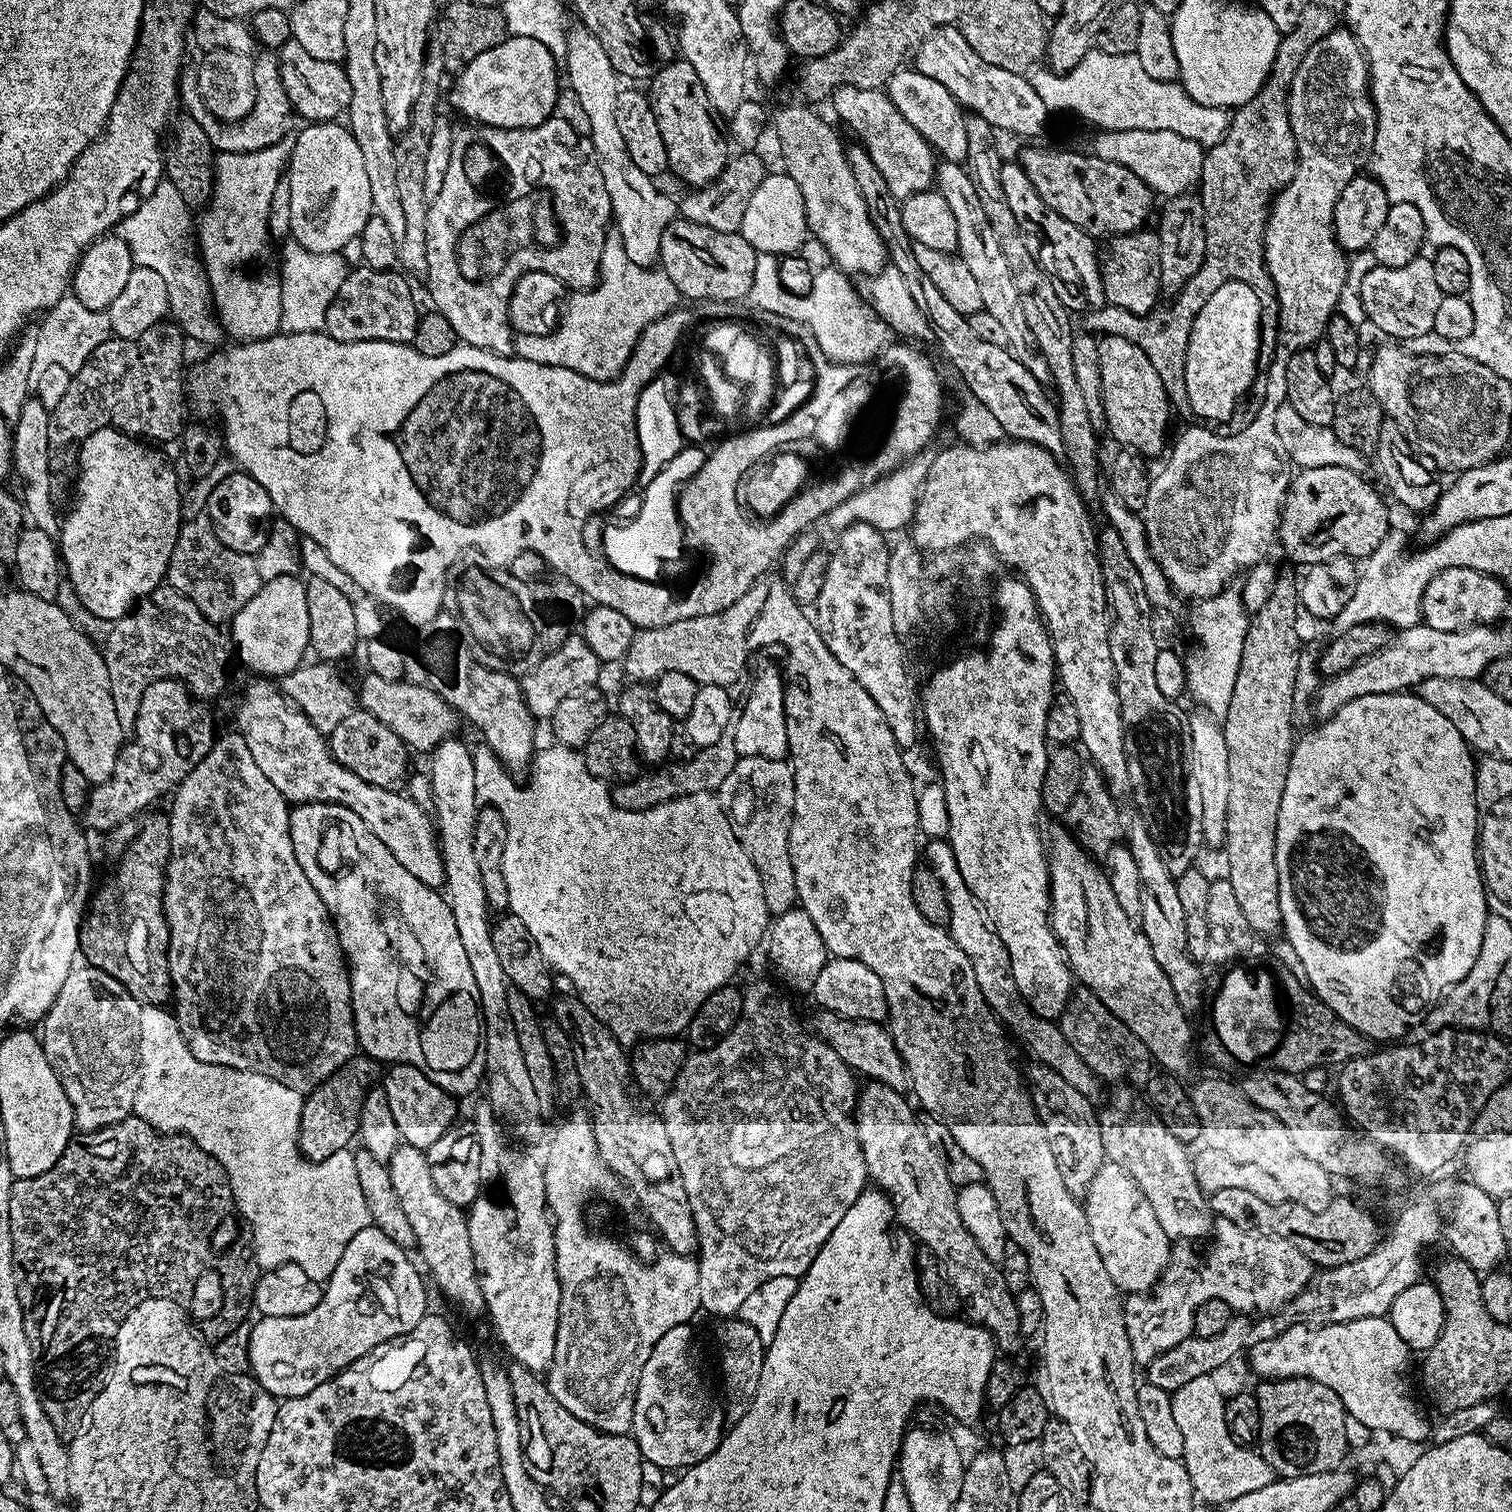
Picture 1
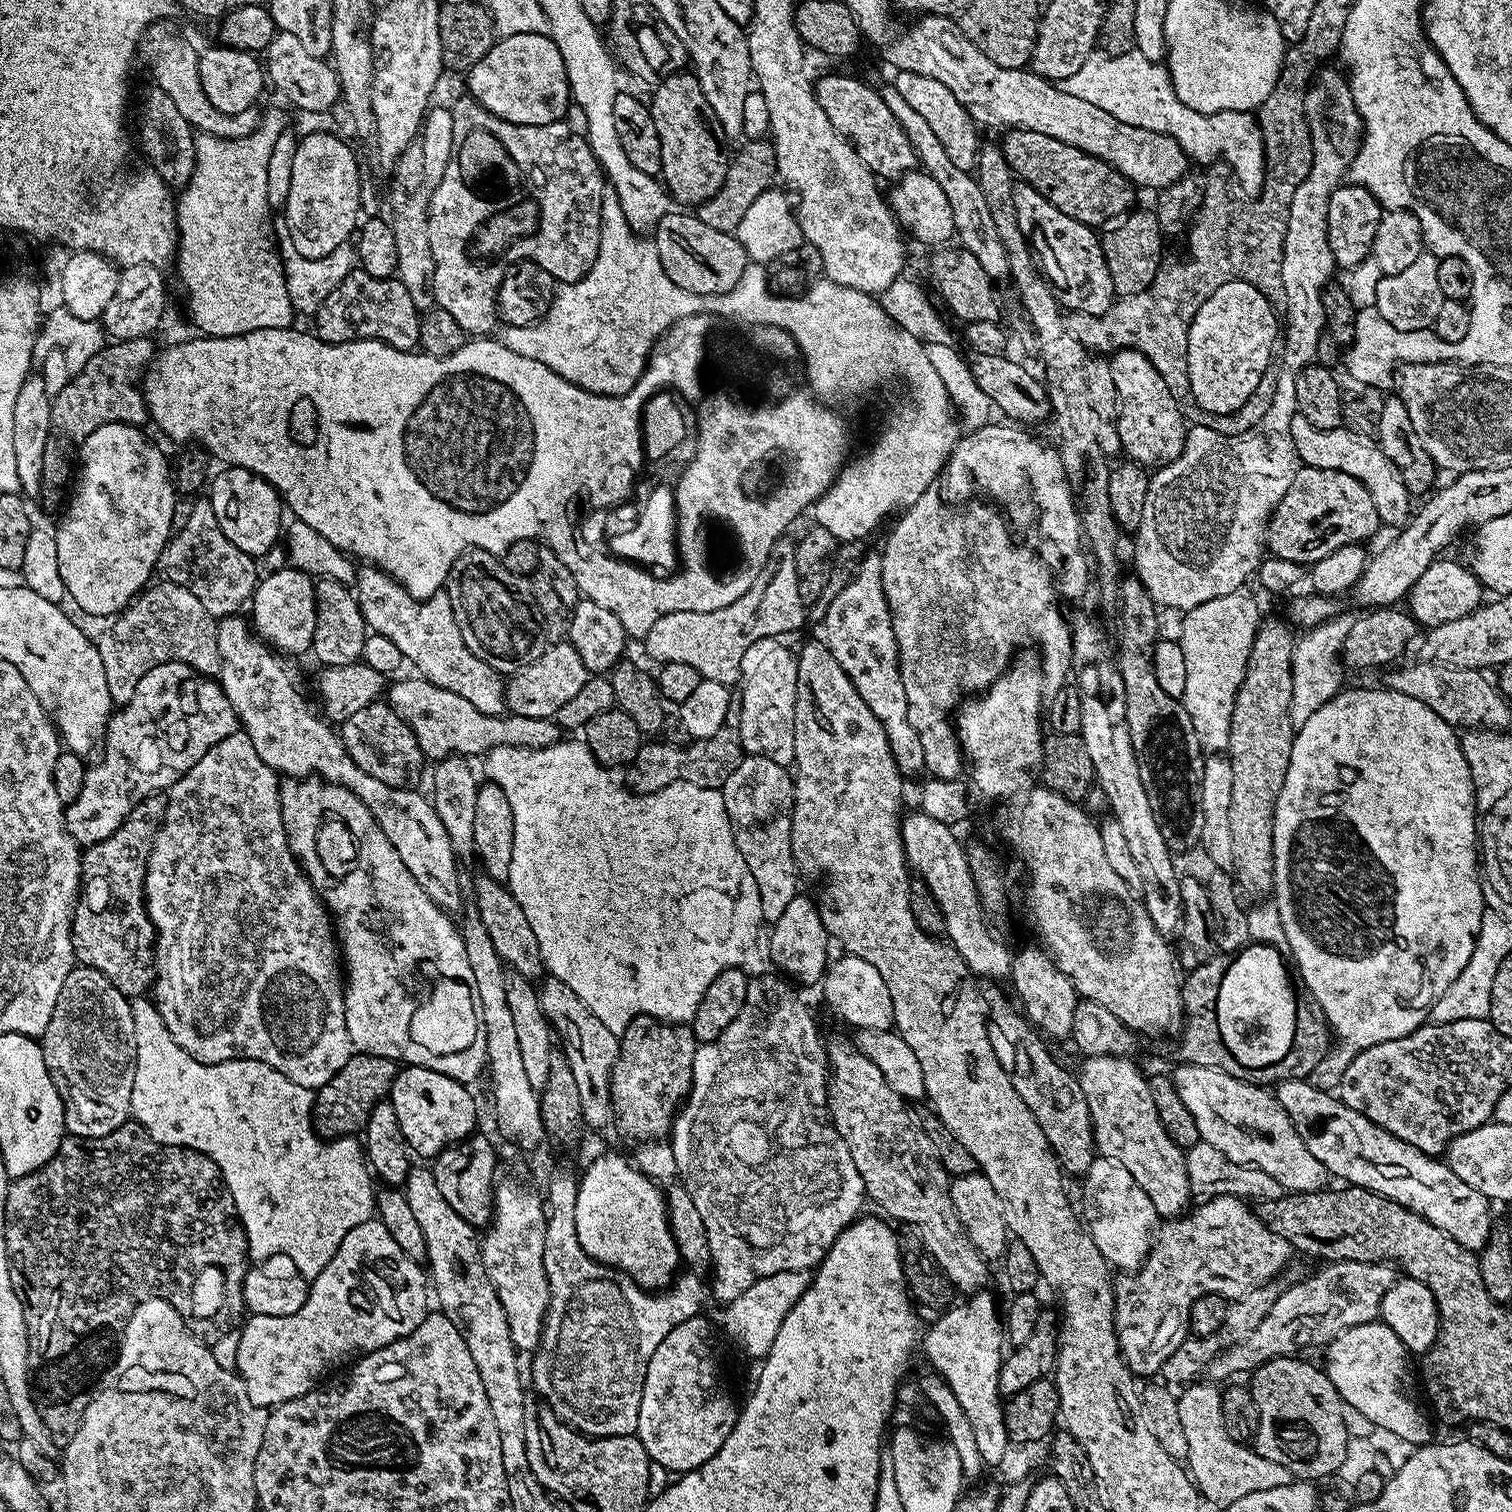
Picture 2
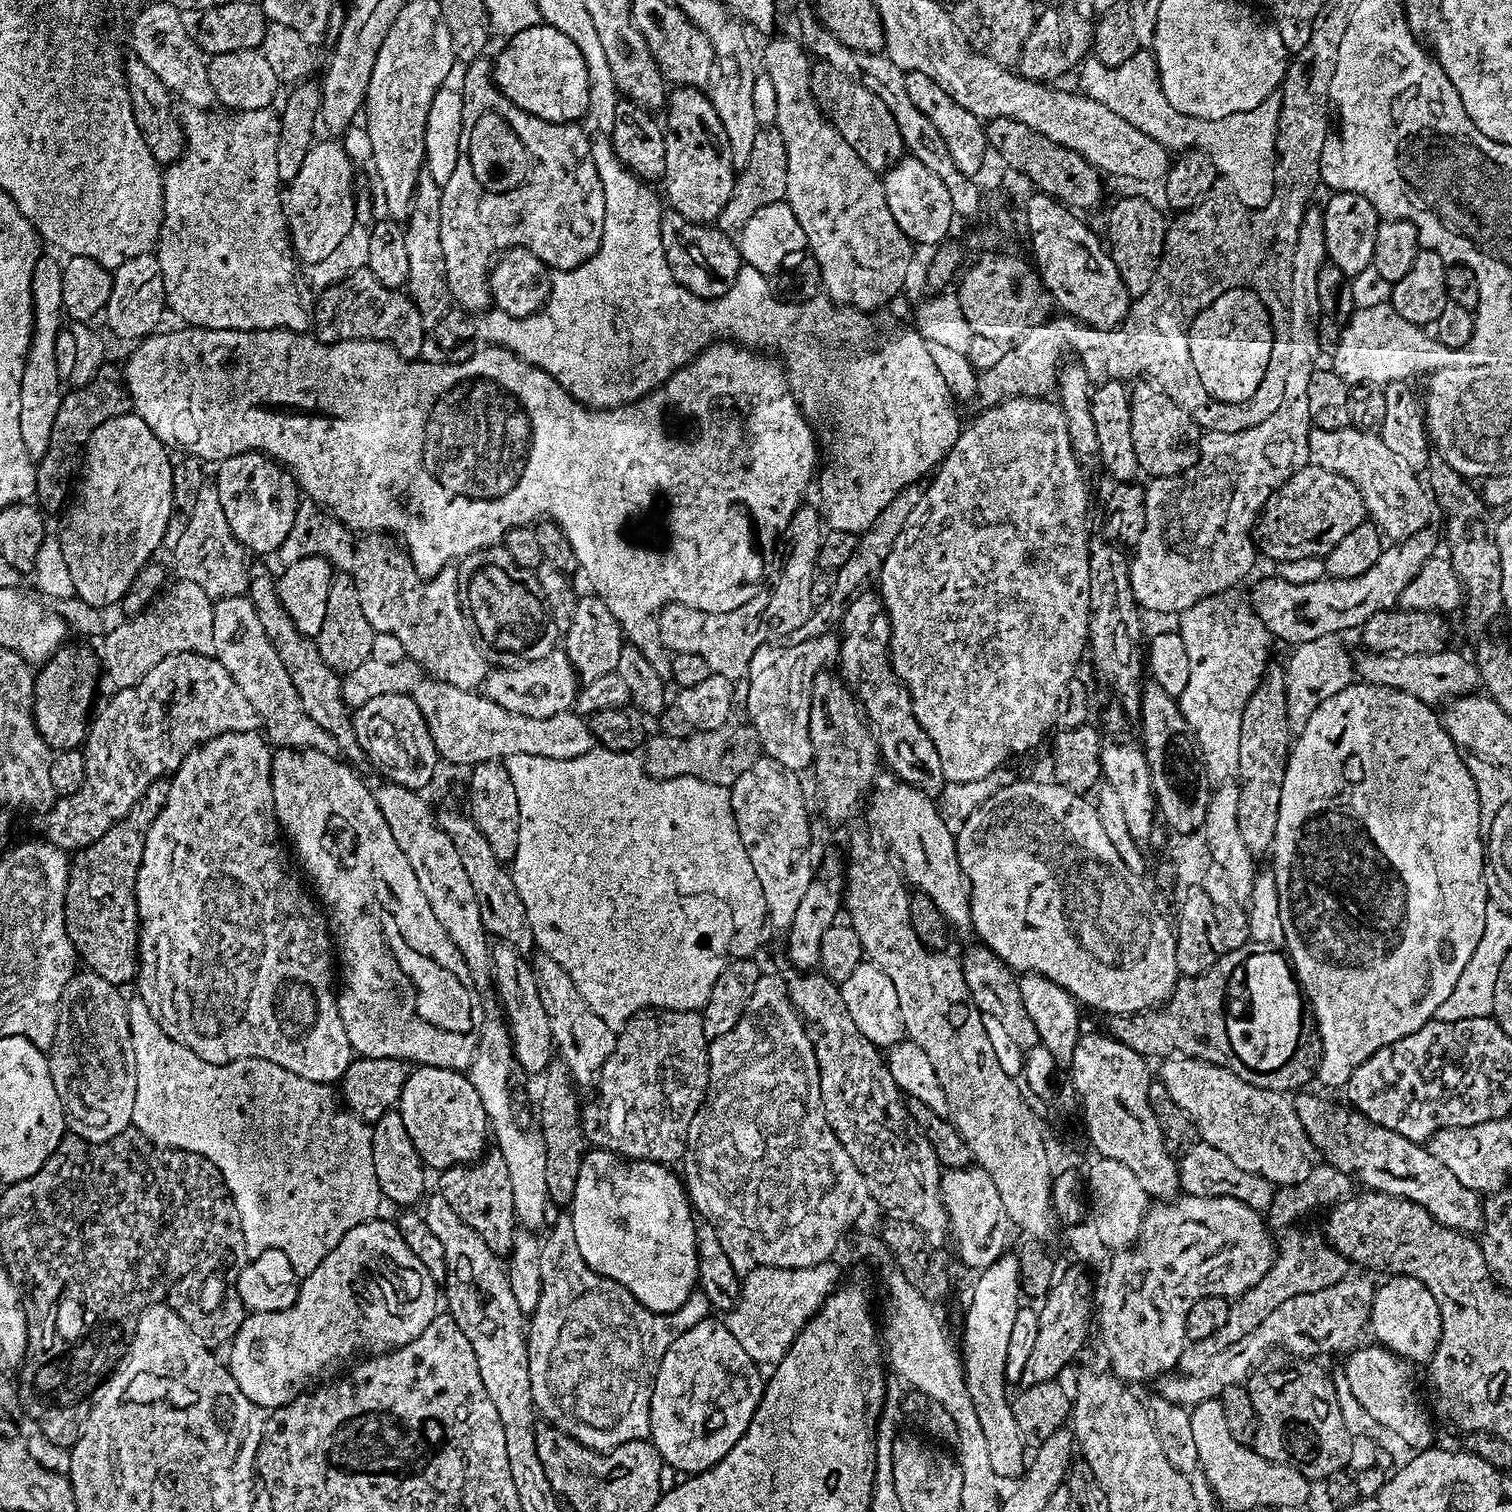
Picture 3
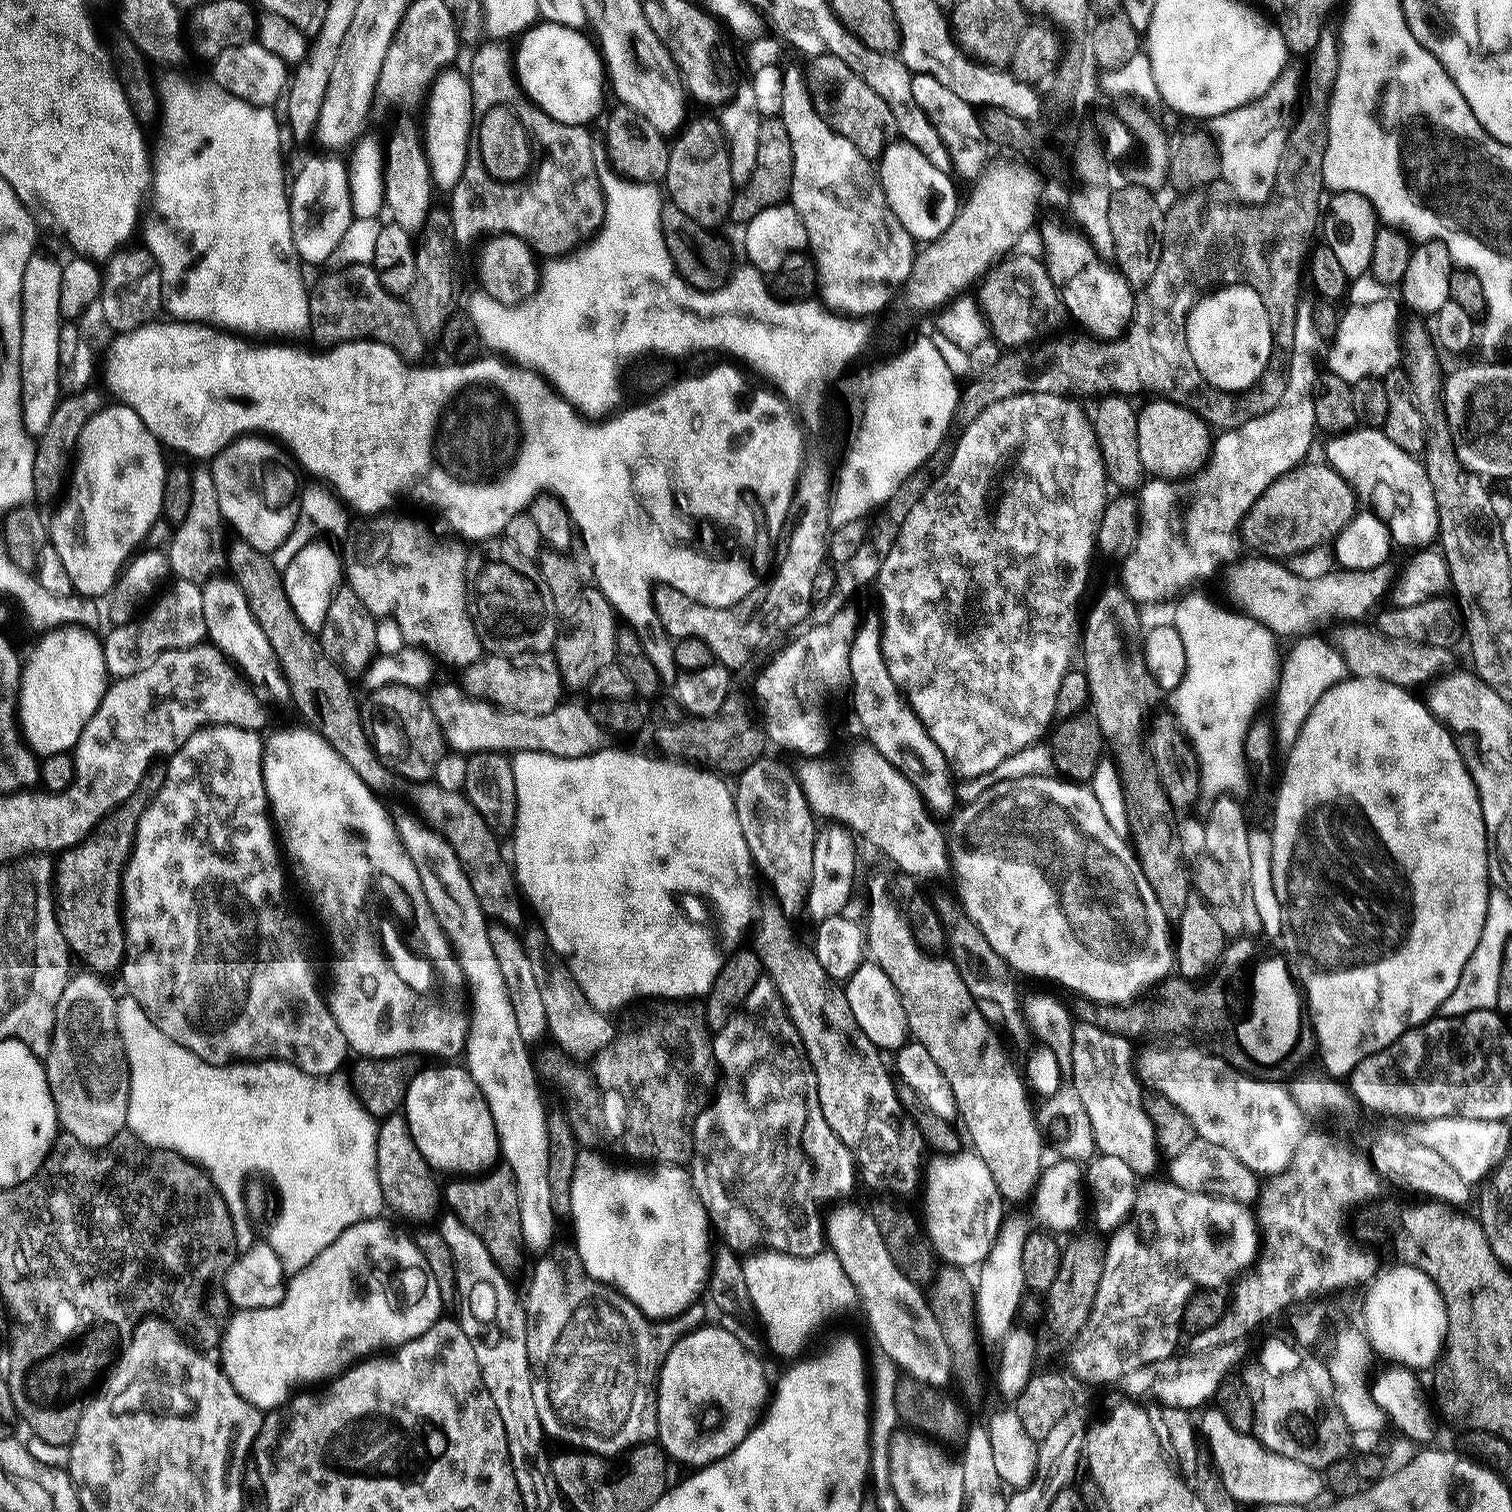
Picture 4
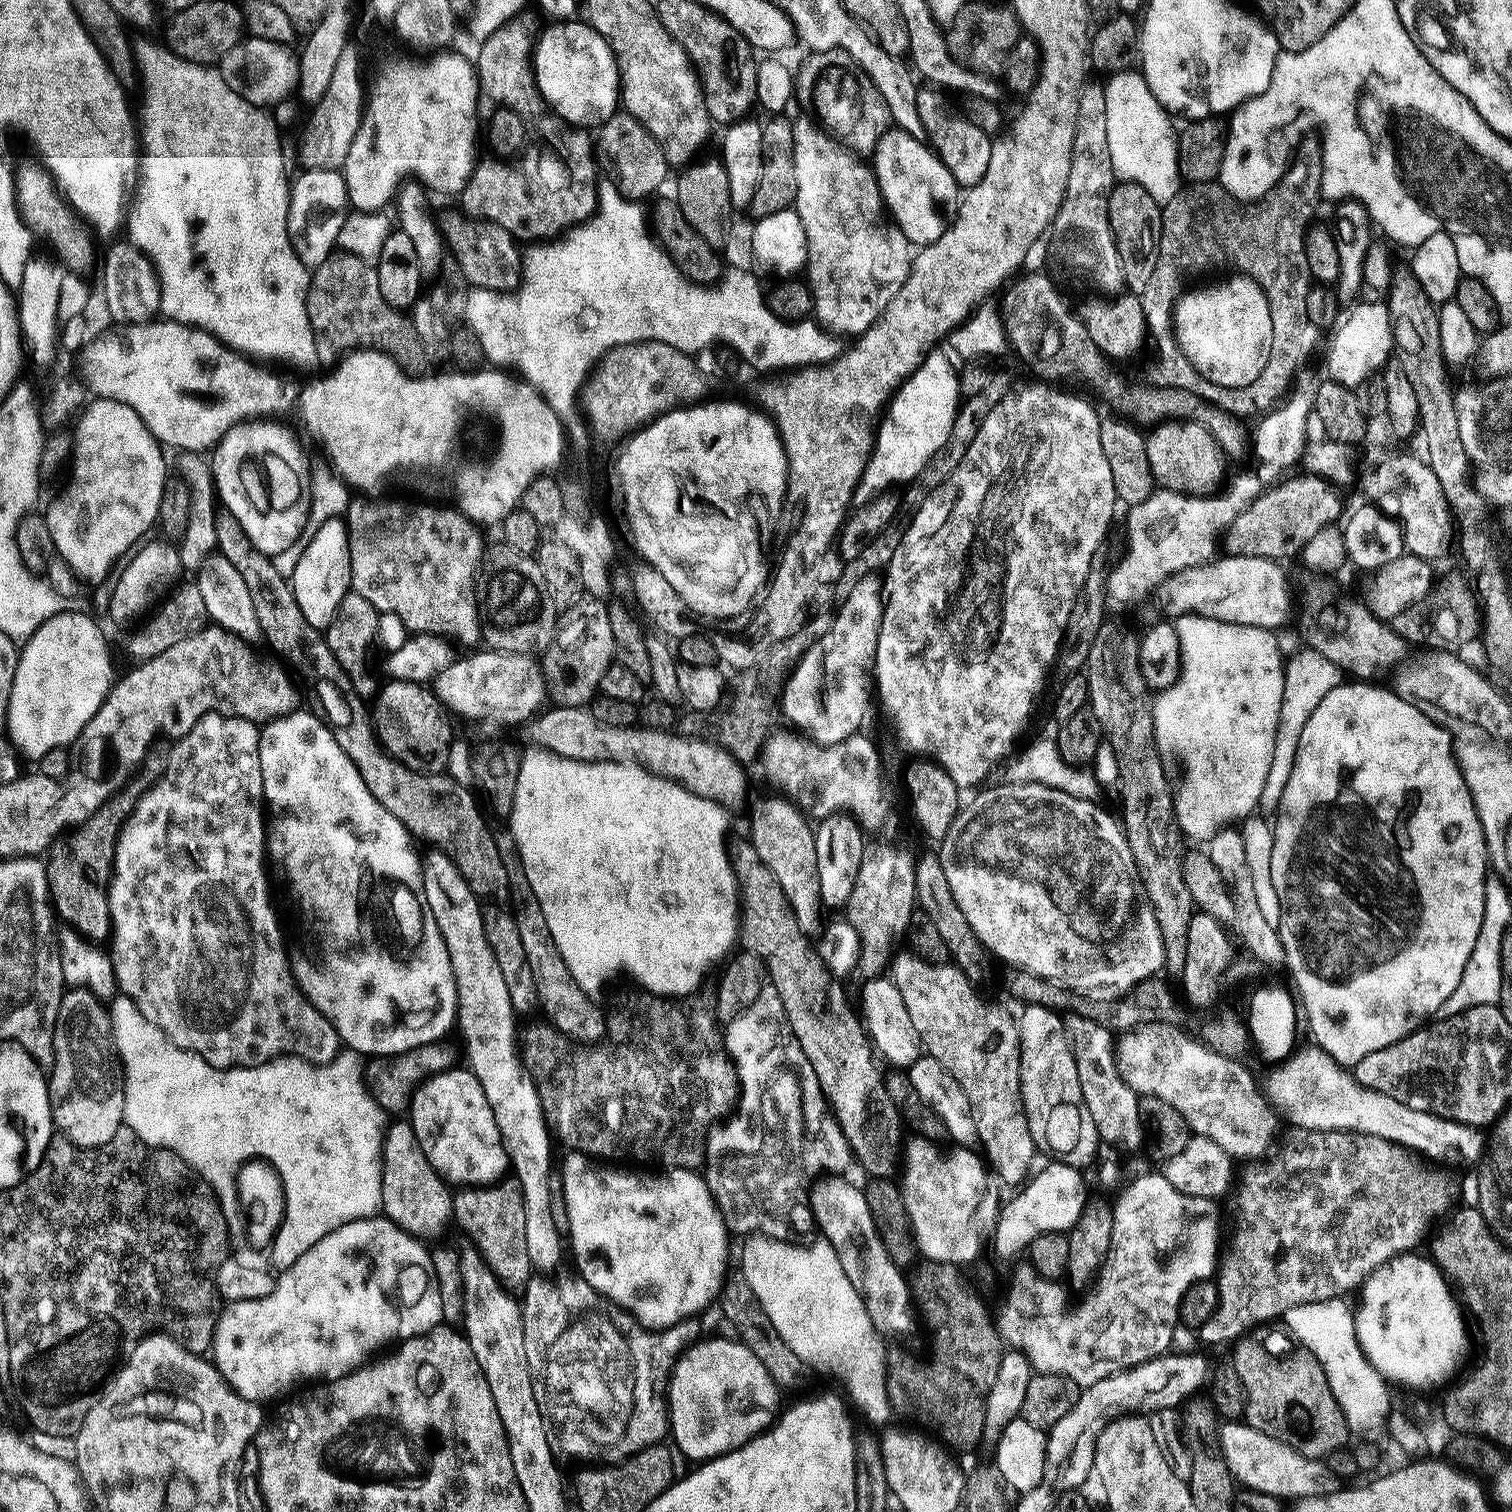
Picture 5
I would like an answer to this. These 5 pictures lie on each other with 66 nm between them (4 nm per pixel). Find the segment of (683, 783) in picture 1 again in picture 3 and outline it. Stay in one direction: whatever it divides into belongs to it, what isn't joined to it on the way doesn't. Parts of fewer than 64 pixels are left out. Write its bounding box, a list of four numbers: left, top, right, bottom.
[642,718,758,786]

